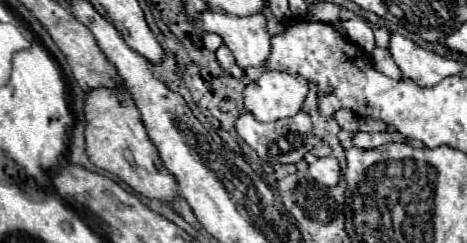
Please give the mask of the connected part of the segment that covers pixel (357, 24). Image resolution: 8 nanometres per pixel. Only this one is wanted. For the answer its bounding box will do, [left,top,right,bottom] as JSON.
[341,19,375,53]

